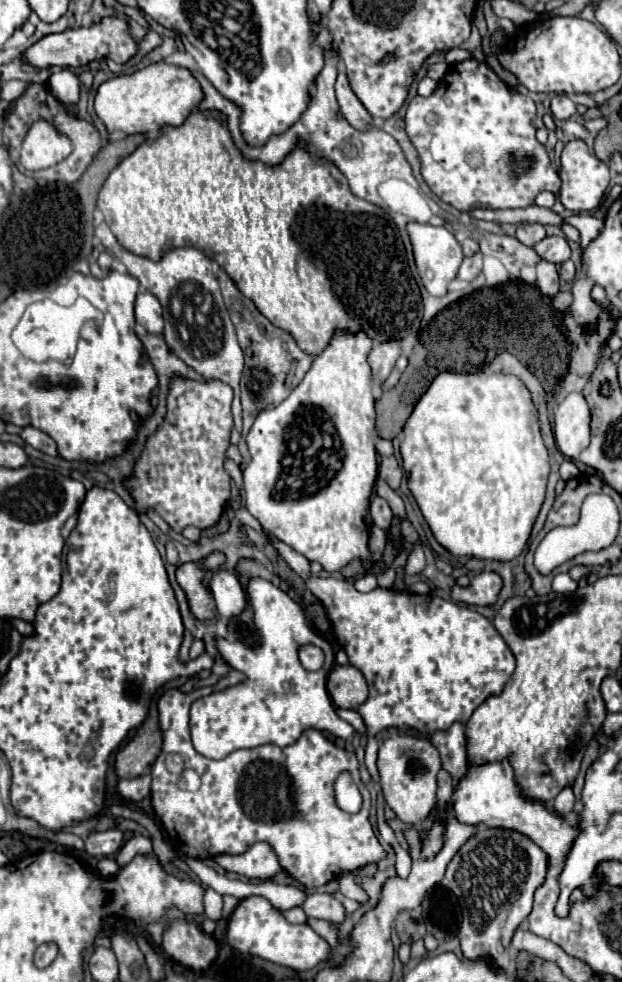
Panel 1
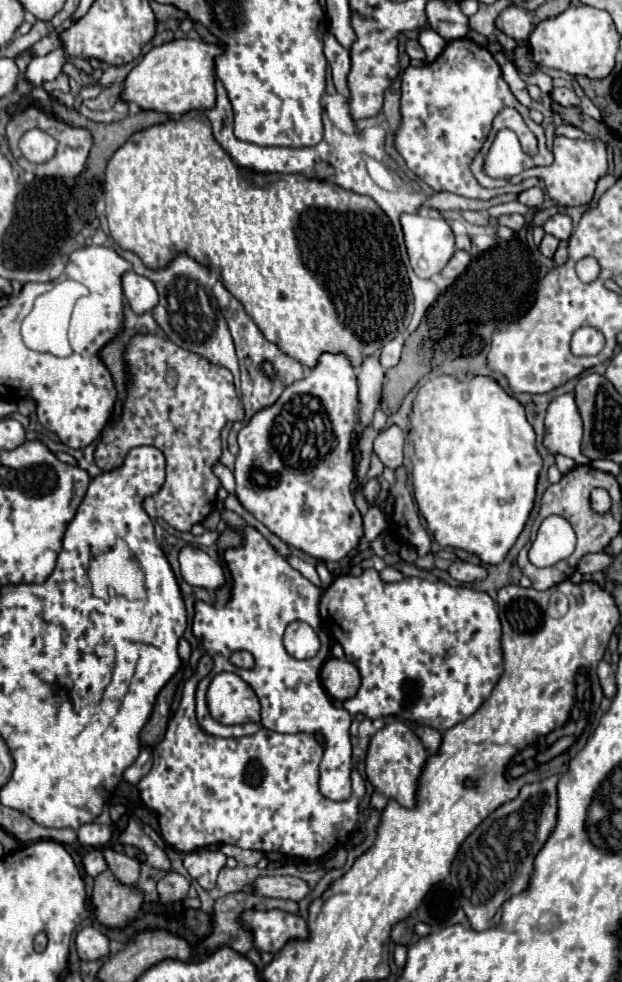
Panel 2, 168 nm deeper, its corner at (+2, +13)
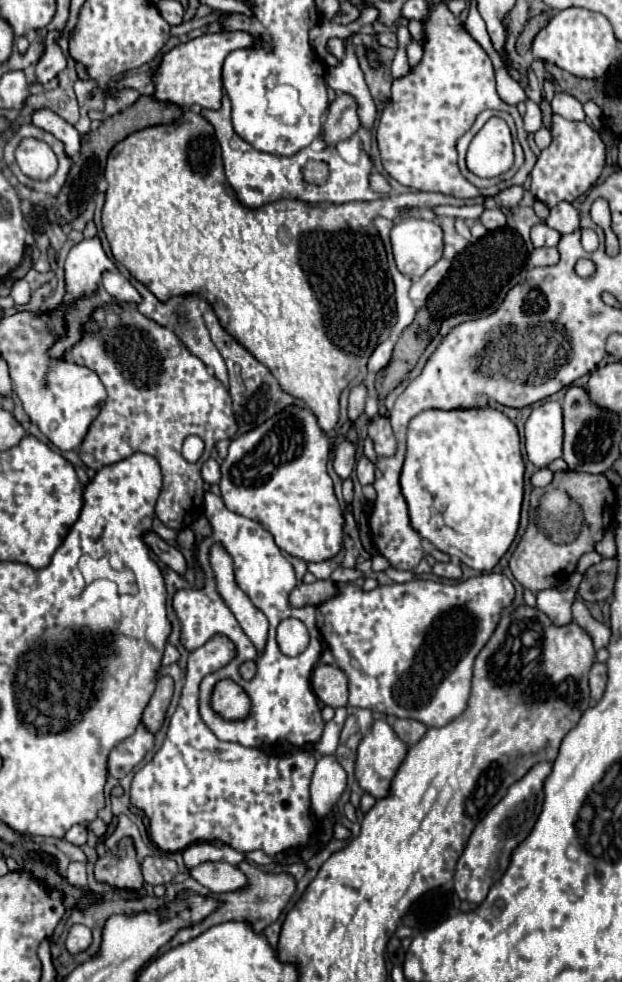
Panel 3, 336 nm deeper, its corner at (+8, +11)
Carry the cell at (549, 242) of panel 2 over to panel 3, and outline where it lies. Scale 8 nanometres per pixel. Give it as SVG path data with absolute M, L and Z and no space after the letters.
M536 223L532 227L532 243L534 247L552 247L558 245L560 233L556 229L550 229L546 223Z

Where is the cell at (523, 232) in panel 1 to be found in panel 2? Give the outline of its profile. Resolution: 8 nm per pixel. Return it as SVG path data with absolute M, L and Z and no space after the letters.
M514 213L514 215L502 215L498 219L498 225L506 225L506 227L510 227L514 231L520 231L526 225L526 219L524 219L524 215L518 215L518 213Z

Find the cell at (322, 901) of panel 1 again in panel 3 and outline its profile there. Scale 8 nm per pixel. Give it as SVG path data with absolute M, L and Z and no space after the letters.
M206 861L188 871L200 885L208 887L212 893L228 893L246 885L246 875L238 867L222 861Z

